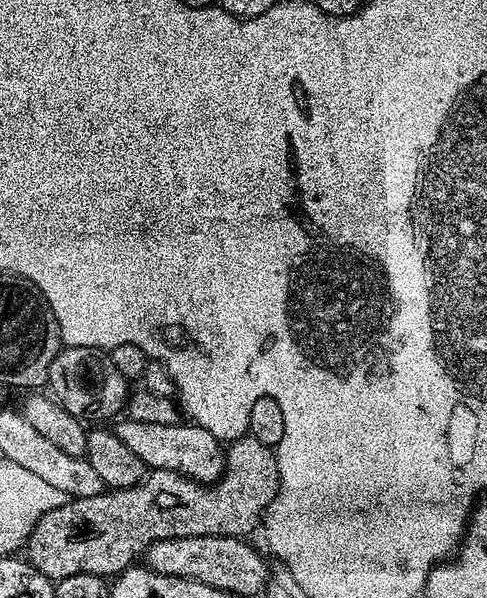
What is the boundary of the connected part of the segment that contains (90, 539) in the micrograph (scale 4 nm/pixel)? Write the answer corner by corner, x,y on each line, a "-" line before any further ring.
243,434
237,438
231,445
226,448
224,457
224,474
215,483
200,483
192,480
189,476
184,476
181,472
171,472
170,470
162,470
161,468
149,471
143,480
139,480
134,486
129,488
114,488
105,490
100,496
96,497
78,497
69,499
68,503
58,506
58,510
50,510
46,514
42,514
42,518
34,526
34,530
28,536
26,545
26,559
29,564
33,564
44,577
53,582
59,582
70,578
74,574
90,574
101,578
115,578
124,573
127,568
133,567
137,563
138,556
143,557
147,553
148,548
154,542
162,542
170,538
186,538
187,536
239,536
241,538
251,537
251,532
261,527
264,511
270,506
270,502
274,502
274,498
280,489
280,475
278,474
278,462
276,461
275,451
271,447
258,442
258,439
252,435

